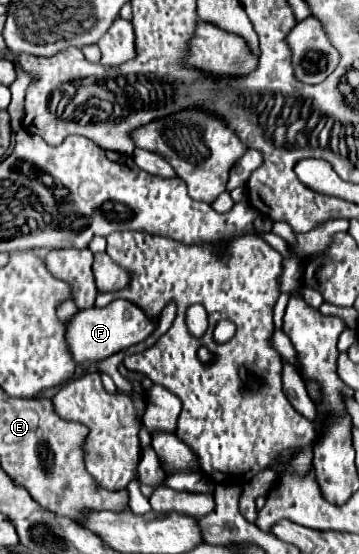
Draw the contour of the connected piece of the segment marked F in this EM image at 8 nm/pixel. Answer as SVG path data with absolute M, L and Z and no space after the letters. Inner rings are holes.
M115 299L107 307L89 307L77 311L67 323L65 323L65 343L69 353L73 355L75 363L97 363L107 359L113 353L125 351L131 345L141 343L147 339L157 325L153 325L137 305L129 303L127 299Z

